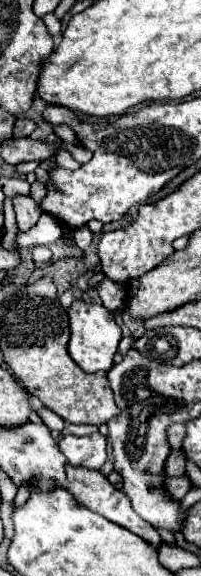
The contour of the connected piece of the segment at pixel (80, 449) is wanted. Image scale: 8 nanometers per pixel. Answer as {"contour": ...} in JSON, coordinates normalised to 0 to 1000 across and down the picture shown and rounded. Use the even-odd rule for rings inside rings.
{"contour":[[[483,748],[433,759],[383,759],[383,755],[323,755],[294,766],[303,786],[333,793],[343,804],[403,807],[433,814],[493,814],[522,804],[522,780],[532,780],[532,762]]]}

